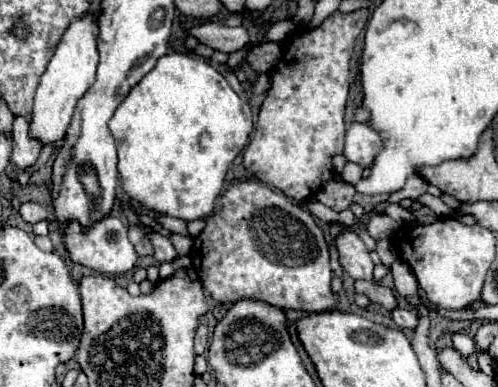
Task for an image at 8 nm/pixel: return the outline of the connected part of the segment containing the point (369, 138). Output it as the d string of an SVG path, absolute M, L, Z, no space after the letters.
M353 122L351 128L347 130L343 154L349 162L369 166L375 160L375 156L381 152L381 148L383 148L381 136L367 124Z

